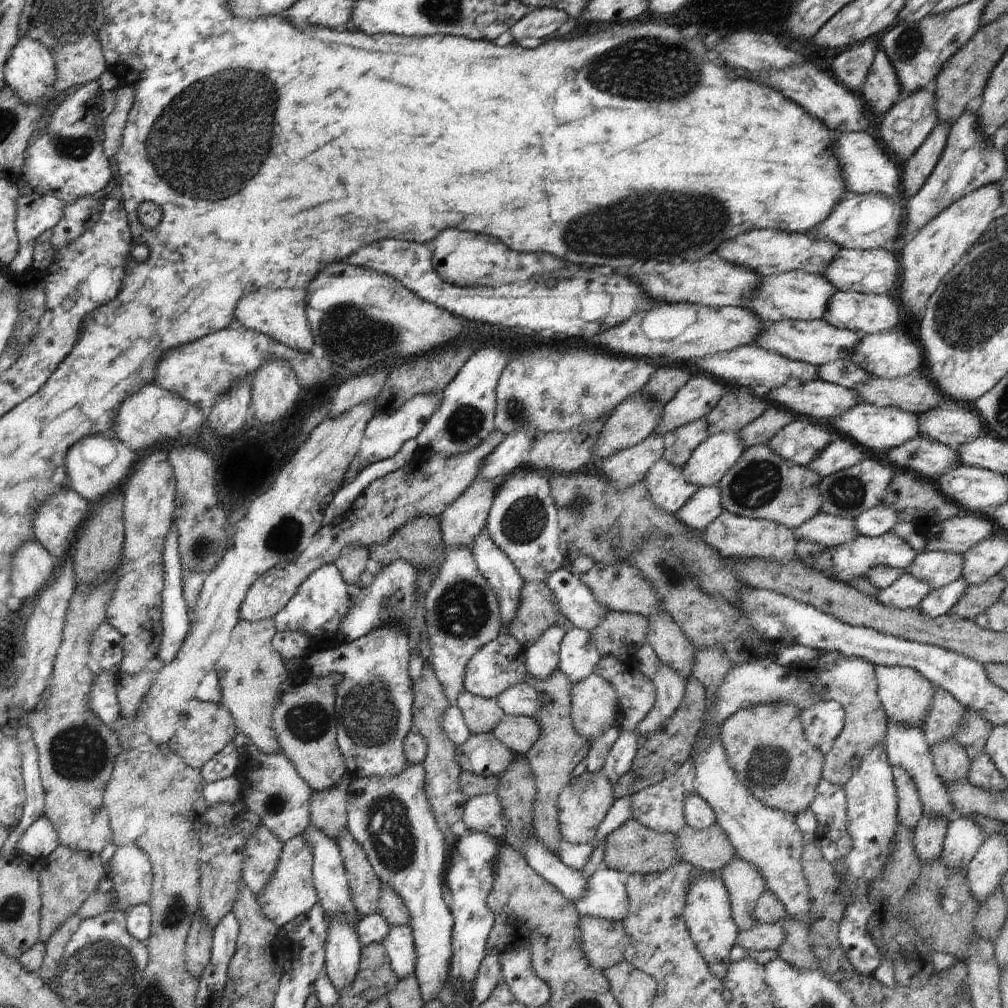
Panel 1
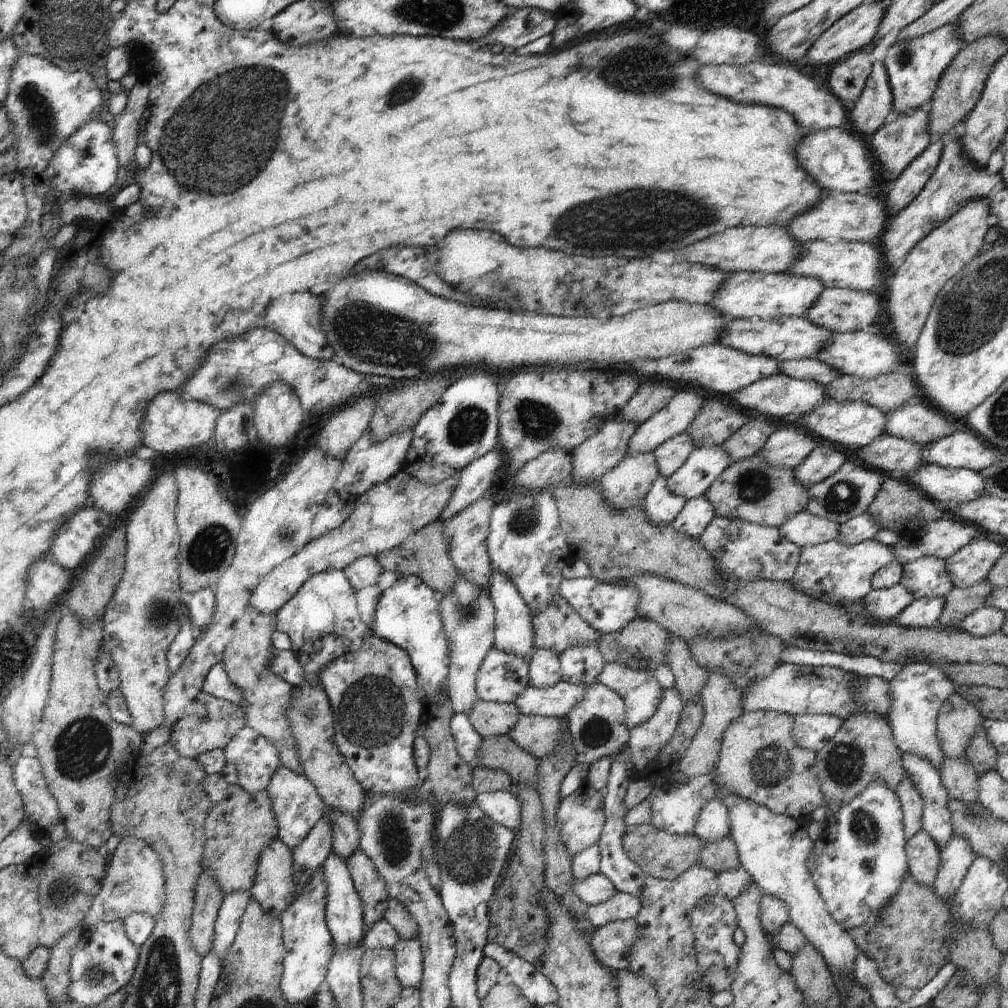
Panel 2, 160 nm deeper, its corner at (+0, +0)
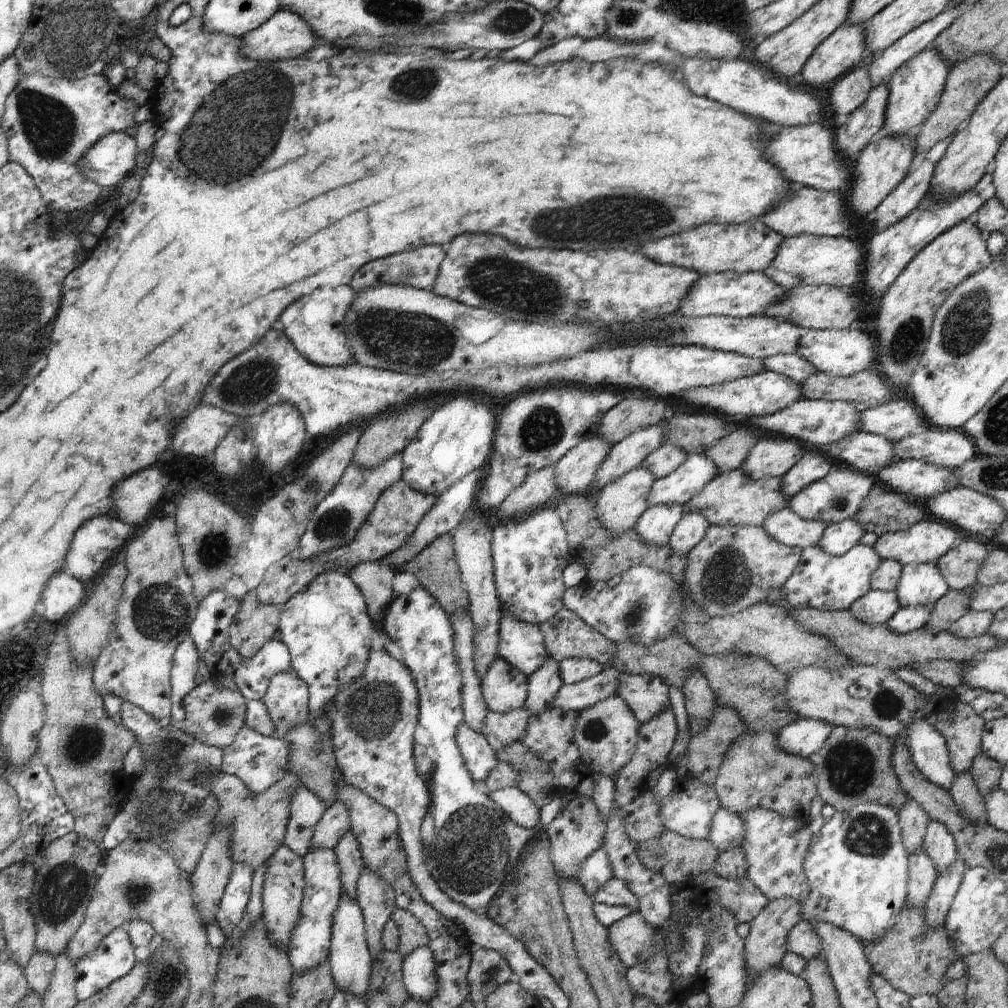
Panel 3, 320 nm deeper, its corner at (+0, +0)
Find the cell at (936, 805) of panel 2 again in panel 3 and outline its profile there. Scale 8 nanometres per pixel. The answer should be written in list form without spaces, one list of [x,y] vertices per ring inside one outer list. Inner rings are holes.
[[[930,821],[922,848],[933,862],[938,875],[948,870],[960,858],[954,837],[938,821]]]

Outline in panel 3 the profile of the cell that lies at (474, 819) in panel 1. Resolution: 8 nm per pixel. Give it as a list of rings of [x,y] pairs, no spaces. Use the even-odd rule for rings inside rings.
[[[517,786],[489,791],[487,795],[490,800],[493,800],[503,810],[503,814],[506,814],[515,825],[527,829],[538,828],[540,809]]]

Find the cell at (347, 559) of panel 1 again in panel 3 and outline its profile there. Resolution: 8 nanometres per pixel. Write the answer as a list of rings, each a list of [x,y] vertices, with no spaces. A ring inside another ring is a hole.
[[[364,561],[350,570],[349,577],[363,594],[369,617],[379,625],[385,615],[385,610],[393,598],[392,579],[394,568],[382,561]]]

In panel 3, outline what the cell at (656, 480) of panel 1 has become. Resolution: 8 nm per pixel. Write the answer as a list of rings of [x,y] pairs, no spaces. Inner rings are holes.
[[[681,505],[649,506],[635,524],[636,534],[646,545],[668,545],[674,527],[680,522],[682,515]]]

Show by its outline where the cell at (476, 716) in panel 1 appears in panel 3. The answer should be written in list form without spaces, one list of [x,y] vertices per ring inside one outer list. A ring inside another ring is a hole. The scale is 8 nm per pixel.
[[[524,707],[504,714],[489,711],[481,733],[496,753],[503,751],[521,740],[531,715]]]

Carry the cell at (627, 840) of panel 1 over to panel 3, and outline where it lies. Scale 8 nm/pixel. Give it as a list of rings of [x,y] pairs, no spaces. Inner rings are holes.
[[[664,831],[658,839],[649,840],[636,847],[638,858],[646,868],[659,872],[671,884],[678,885],[692,876],[713,870],[720,851],[709,839],[687,839],[674,831]]]

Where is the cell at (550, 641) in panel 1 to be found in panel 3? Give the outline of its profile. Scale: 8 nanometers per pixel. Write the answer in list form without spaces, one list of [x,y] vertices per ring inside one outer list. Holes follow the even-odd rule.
[[[548,658],[548,660],[528,677],[527,701],[524,708],[532,715],[546,712],[552,708],[551,701],[558,694],[558,689],[563,685],[559,661]]]

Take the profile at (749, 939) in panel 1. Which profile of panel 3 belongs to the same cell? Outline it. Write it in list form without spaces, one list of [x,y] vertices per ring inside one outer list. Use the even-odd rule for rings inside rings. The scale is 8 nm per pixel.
[[[800,921],[795,924],[787,938],[787,949],[807,961],[822,956],[823,948],[815,926],[810,921]]]

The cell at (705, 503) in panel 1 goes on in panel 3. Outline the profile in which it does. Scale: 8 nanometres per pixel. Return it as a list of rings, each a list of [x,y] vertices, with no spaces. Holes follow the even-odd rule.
[[[698,512],[684,513],[671,534],[670,548],[678,556],[688,556],[689,552],[699,542],[702,542],[709,526],[710,524],[704,514]]]

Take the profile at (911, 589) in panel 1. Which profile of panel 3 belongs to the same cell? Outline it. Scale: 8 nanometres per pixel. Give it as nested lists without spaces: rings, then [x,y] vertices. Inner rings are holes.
[[[870,588],[870,592],[853,602],[849,610],[860,622],[884,625],[900,607],[894,591],[877,591]]]

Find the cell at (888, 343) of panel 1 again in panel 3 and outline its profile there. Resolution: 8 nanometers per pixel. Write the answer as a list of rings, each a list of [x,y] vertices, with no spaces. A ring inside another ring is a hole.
[[[809,329],[804,331],[795,352],[804,360],[810,361],[817,371],[834,377],[847,377],[860,371],[875,369],[876,354],[869,336],[860,329]]]

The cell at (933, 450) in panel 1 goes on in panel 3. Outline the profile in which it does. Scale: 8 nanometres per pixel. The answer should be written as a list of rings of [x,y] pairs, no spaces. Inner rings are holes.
[[[854,431],[838,442],[827,444],[822,447],[822,454],[824,451],[830,458],[836,458],[836,460],[848,464],[849,467],[868,475],[876,475],[883,466],[896,460],[894,445],[891,441],[886,440],[883,436],[864,431]]]

